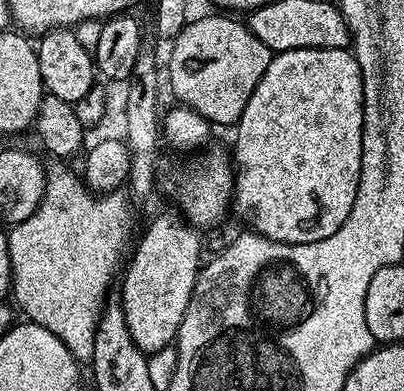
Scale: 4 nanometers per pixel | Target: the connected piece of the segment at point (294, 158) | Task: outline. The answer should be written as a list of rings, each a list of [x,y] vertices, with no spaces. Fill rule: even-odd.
[[[350,48],[345,49],[294,49],[272,56],[265,75],[261,75],[261,83],[249,95],[249,103],[245,103],[245,111],[241,111],[241,119],[233,126],[235,133],[235,157],[233,153],[233,188],[231,190],[230,208],[244,221],[246,228],[252,233],[260,233],[263,237],[273,239],[277,243],[317,243],[317,239],[329,239],[349,219],[349,211],[353,211],[353,203],[357,199],[357,187],[363,174],[361,155],[363,154],[363,73],[355,54]]]

